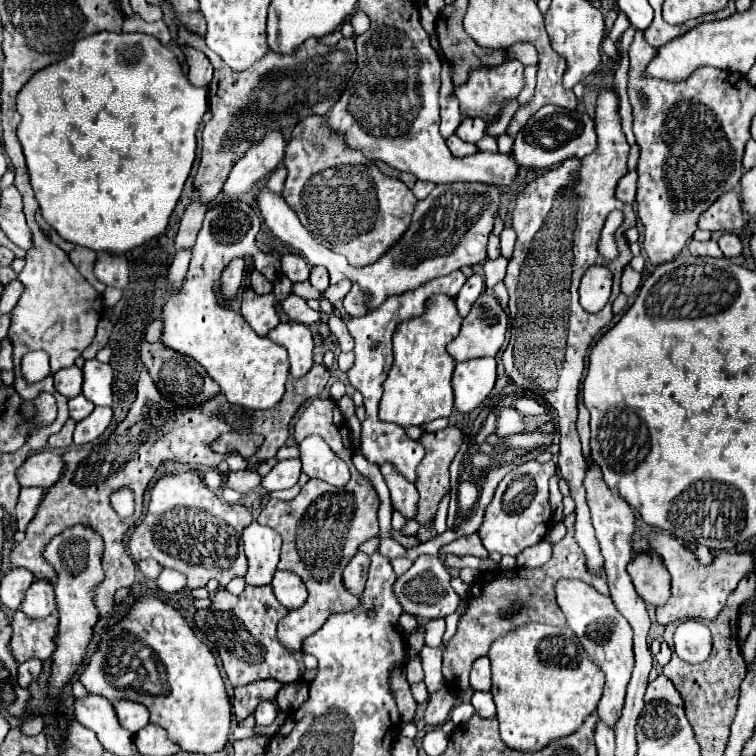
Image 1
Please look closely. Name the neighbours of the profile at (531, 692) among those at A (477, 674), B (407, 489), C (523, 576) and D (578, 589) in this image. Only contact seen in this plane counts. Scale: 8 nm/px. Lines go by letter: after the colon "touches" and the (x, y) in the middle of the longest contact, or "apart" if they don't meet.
A: touches (491, 672)
B: apart
C: touches (524, 624)
D: touches (590, 660)

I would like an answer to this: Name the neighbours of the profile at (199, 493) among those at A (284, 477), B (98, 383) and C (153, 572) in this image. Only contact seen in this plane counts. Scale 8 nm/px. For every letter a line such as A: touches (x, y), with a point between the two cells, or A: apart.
A: apart
B: apart
C: touches (154, 560)

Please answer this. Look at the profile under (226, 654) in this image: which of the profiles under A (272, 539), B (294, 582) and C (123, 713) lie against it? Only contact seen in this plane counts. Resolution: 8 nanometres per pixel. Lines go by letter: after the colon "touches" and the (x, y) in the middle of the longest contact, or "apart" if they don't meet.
A: touches (258, 585)
B: touches (276, 598)
C: apart

